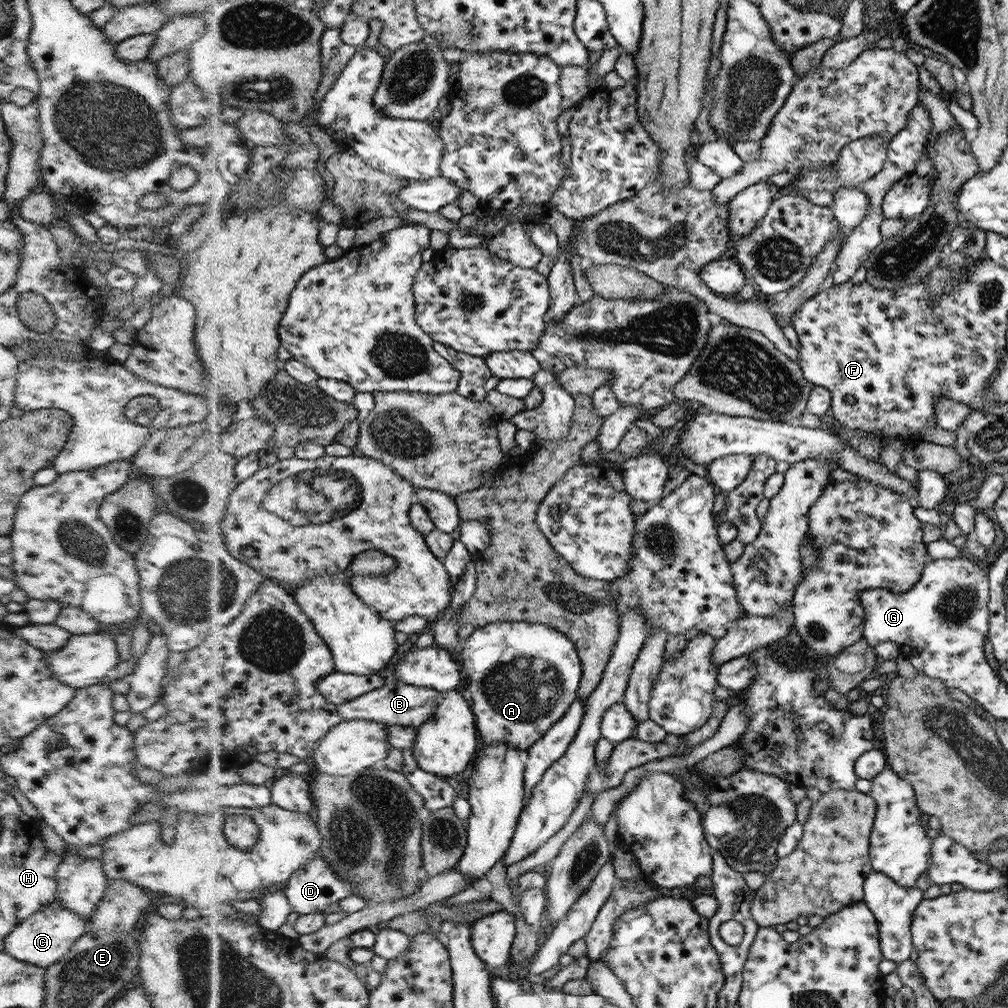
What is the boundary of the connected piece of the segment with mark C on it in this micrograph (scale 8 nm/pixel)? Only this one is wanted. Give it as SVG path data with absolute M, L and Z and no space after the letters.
M55 900L17 924L14 930L3 938L4 948L10 956L45 969L65 956L80 936L88 931L88 927L89 923L80 914L63 909Z

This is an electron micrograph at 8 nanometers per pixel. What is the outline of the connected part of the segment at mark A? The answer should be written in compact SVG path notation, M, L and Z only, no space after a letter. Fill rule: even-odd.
M496 622L487 624L486 626L478 626L466 641L464 641L461 655L463 658L463 670L467 680L465 693L475 714L474 720L477 724L477 735L480 737L480 745L510 744L510 746L514 746L516 750L528 751L539 739L543 739L546 732L549 732L550 728L553 727L555 723L558 723L558 720L565 717L566 712L569 711L577 699L576 694L578 690L580 690L583 676L583 666L577 652L577 647L565 633L549 625L529 622Z

